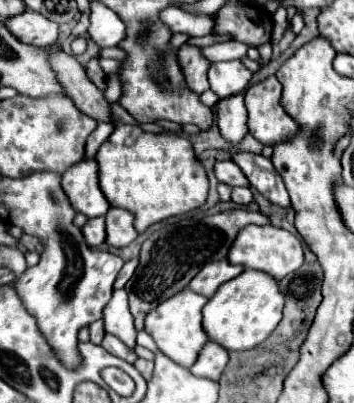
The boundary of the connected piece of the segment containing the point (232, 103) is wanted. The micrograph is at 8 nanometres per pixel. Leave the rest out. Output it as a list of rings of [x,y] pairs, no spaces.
[[[243,93],[221,99],[217,103],[217,125],[227,141],[241,141],[241,137],[247,133],[247,109]]]

